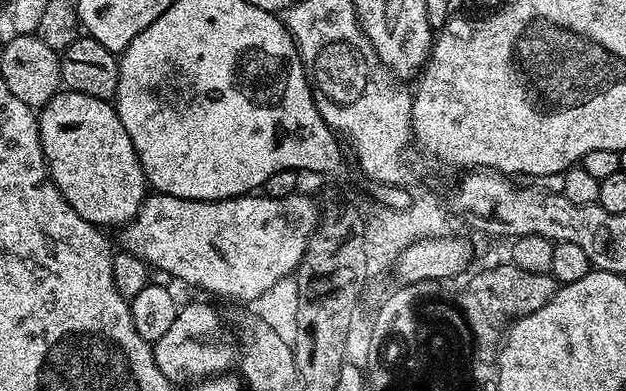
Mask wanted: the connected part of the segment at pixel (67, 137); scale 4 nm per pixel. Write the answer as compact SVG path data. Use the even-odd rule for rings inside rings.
M63 89L47 106L41 107L38 131L42 151L46 156L46 167L50 169L50 178L64 200L68 200L68 204L72 204L72 208L76 208L84 220L99 228L121 228L137 216L143 200L148 196L148 183L136 156L136 148L128 132L124 132L124 124L120 124L118 111L107 99Z

